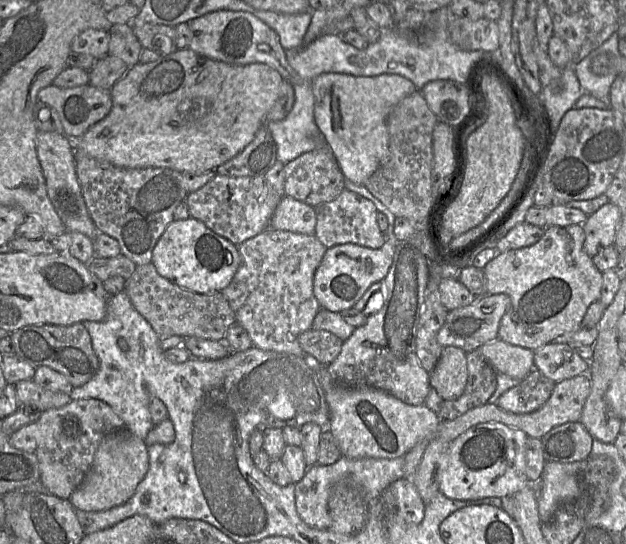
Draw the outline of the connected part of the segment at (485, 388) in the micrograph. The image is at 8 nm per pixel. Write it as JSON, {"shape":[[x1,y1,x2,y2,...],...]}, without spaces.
{"shape":[[479,350,468,352,468,380,463,394,455,400,443,401,438,417,440,421,456,419,467,411,488,403,494,393,497,372,482,357]]}

